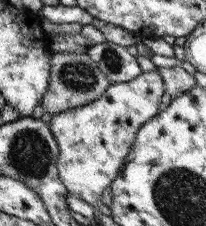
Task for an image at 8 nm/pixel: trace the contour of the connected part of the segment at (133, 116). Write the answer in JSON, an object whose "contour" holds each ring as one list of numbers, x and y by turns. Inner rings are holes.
{"contour":[[157,68,150,72,140,72,140,75,134,79,109,83,105,92,93,102,55,113,51,117,47,126,56,142,56,148,58,148,55,170,68,193,86,201,94,209,100,203,102,191,108,189,110,182,124,165,125,157,131,149,138,128,158,113,158,103,164,93,162,80]]}

